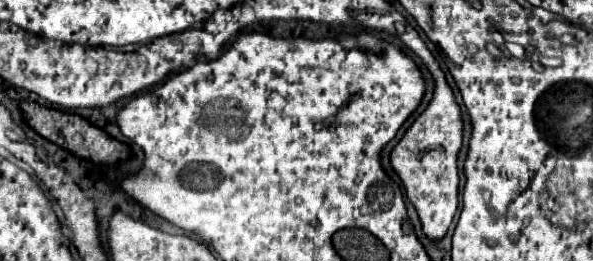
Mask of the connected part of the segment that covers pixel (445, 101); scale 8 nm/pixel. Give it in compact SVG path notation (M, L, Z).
M411 26L406 27L405 32L400 36L401 40L415 55L423 59L427 69L435 77L435 95L433 101L427 107L427 113L421 113L421 117L415 119L413 127L407 129L407 135L397 143L397 147L391 153L391 165L401 177L409 201L415 205L419 219L423 223L423 231L429 239L441 239L459 205L459 169L457 169L457 155L463 145L463 113L461 107L455 101L453 89L449 87L445 73L441 71L439 63L431 55L424 41L418 32Z

